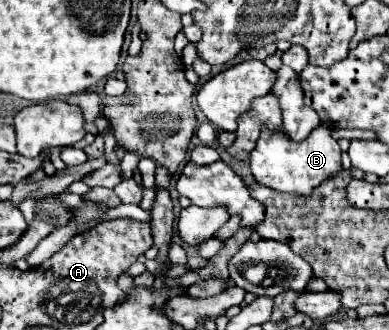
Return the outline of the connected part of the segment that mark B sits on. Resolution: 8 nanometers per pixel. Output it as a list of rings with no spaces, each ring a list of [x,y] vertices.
[[[323,124],[315,128],[315,132],[311,132],[311,136],[301,144],[291,144],[285,132],[263,132],[255,152],[251,152],[251,172],[255,180],[267,188],[287,194],[309,196],[313,188],[335,178],[341,170],[341,148],[337,140],[331,138],[331,130]]]

